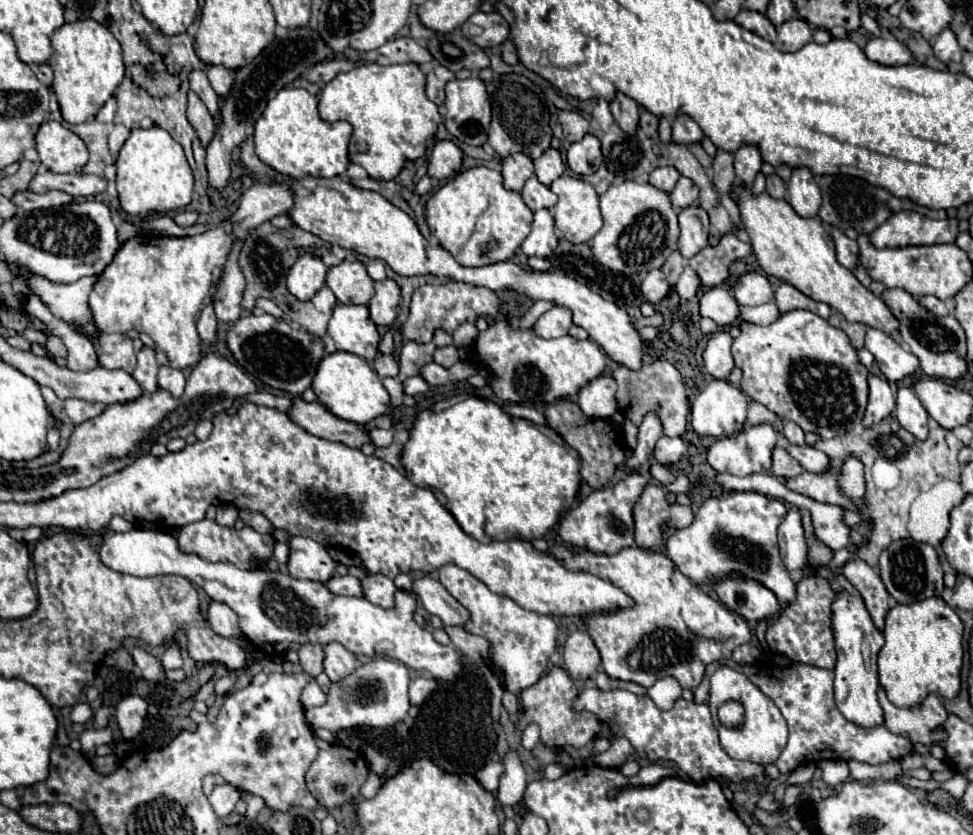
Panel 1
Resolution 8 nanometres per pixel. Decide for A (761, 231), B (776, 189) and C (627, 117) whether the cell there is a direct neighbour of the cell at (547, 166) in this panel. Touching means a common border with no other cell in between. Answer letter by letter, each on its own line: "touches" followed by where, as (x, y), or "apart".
A: apart
B: apart
C: apart

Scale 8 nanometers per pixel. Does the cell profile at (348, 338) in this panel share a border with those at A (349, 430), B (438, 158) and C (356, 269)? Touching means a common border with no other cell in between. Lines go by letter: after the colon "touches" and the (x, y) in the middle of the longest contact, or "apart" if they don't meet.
A: apart
B: apart
C: touches (352, 303)

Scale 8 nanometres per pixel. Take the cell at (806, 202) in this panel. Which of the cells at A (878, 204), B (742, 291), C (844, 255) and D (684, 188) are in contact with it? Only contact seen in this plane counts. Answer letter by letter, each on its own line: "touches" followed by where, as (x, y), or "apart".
A: touches (820, 194)
B: apart
C: apart
D: apart

